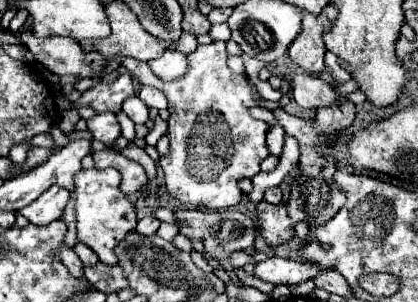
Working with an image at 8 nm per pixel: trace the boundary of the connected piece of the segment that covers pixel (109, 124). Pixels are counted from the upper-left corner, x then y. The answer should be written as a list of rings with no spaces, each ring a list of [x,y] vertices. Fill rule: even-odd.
[[[100,113],[88,119],[88,131],[92,131],[94,139],[102,141],[104,145],[112,145],[120,135],[120,123],[114,113]]]

